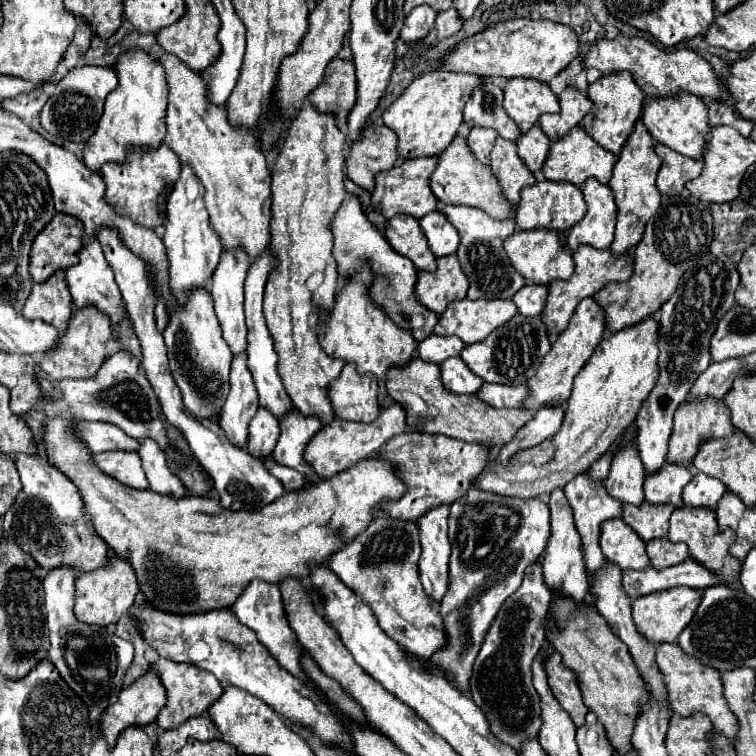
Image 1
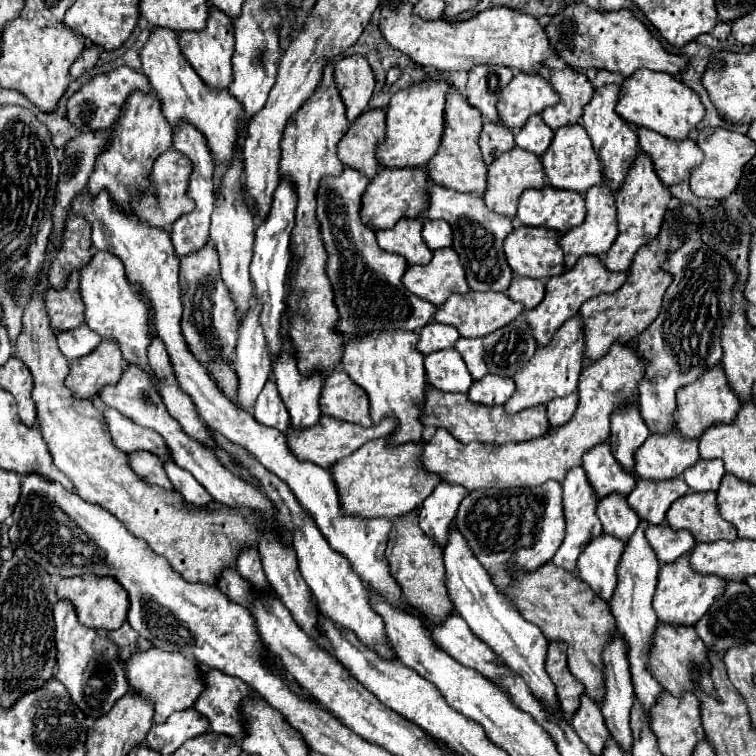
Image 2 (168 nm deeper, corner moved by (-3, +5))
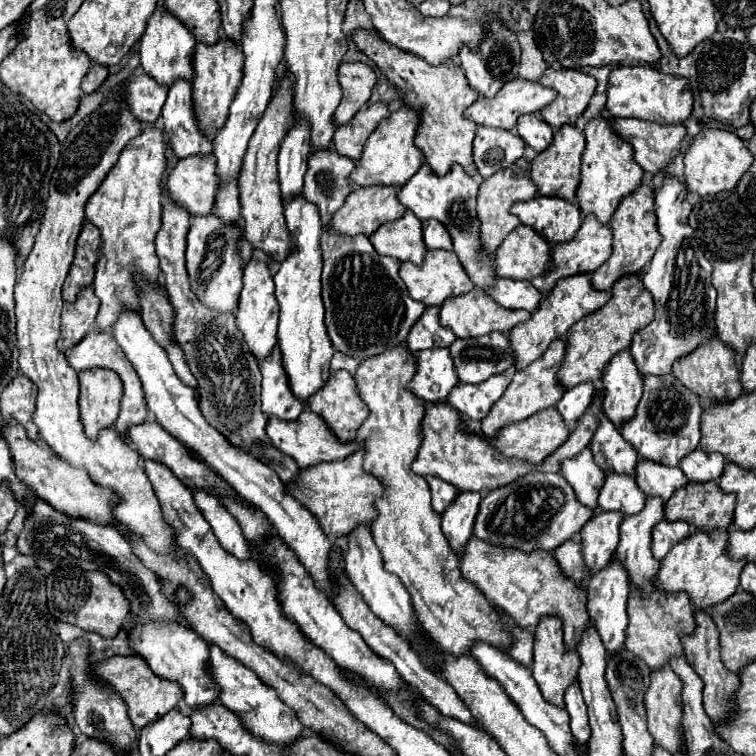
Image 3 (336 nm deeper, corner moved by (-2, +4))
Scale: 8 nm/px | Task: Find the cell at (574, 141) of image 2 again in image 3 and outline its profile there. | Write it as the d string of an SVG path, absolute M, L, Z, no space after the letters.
M561 126L555 130L553 142L547 150L539 152L535 160L531 162L531 182L537 186L537 192L541 196L555 196L571 202L575 198L577 186L579 186L579 170L581 170L581 154L585 148L585 136L575 126Z

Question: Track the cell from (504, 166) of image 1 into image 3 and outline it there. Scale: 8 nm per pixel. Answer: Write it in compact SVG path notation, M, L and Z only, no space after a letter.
M523 158L523 160L517 160L511 168L483 180L481 188L479 188L479 196L477 196L477 218L481 222L479 226L479 232L481 232L481 242L483 242L483 248L487 248L487 252L491 252L491 256L495 254L497 246L505 240L505 236L521 224L521 220L517 216L511 214L511 206L515 202L521 202L521 200L531 200L535 198L537 194L537 188L535 184L531 184L531 178L529 178L529 162Z

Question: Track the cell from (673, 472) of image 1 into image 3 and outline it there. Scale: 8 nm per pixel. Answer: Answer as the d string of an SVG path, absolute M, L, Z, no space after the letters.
M673 372L667 376L643 376L643 396L631 420L621 424L621 434L627 442L635 446L641 458L677 466L683 456L693 452L699 446L699 418L701 418L701 402L695 392L685 388Z

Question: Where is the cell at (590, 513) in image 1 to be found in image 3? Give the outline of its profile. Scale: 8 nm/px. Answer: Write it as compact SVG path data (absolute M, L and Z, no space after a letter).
M603 412L599 414L599 426L593 434L591 450L601 470L635 474L637 464L635 448L621 436L619 428L615 428L615 424L611 424L611 420Z

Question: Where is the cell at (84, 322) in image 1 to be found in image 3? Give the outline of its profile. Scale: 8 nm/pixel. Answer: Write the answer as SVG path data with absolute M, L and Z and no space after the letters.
M103 368L79 372L79 382L81 382L79 408L85 434L91 440L97 440L99 432L111 428L113 422L117 420L123 386L115 372Z

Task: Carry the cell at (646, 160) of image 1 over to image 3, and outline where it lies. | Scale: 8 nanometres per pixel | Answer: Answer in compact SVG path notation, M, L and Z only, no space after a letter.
M641 184L639 192L635 192L635 196L629 196L627 200L623 200L623 204L619 204L619 208L611 220L613 254L601 268L597 268L591 274L591 284L597 290L609 290L619 278L643 272L643 268L651 262L657 246L661 244L659 230L655 228L655 212L653 212L651 192L653 190L649 190L645 184Z

